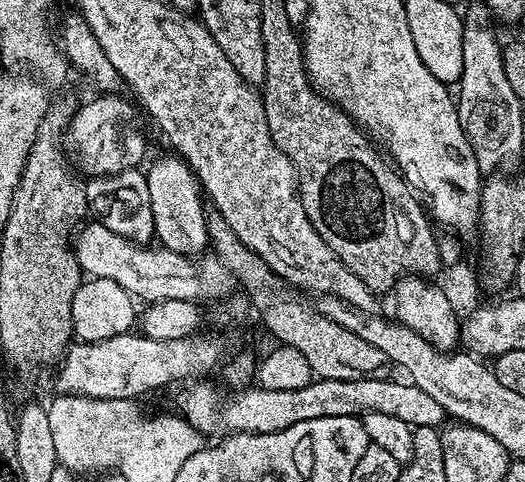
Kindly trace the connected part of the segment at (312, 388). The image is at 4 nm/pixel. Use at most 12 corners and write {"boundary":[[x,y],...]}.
{"boundary":[[381,376],[312,379],[296,391],[194,383],[181,416],[200,435],[275,433],[380,411],[413,428],[448,414]]}

